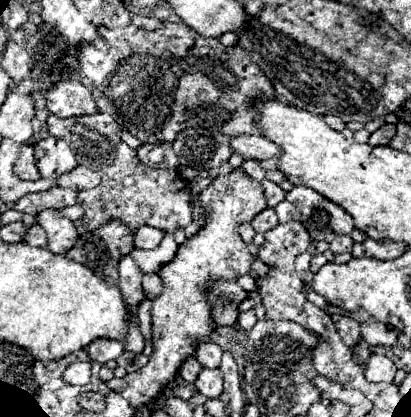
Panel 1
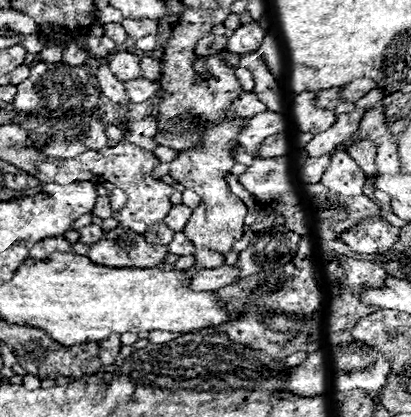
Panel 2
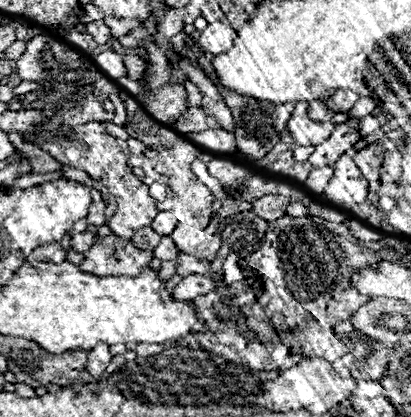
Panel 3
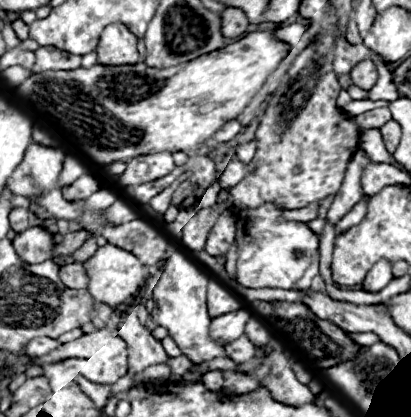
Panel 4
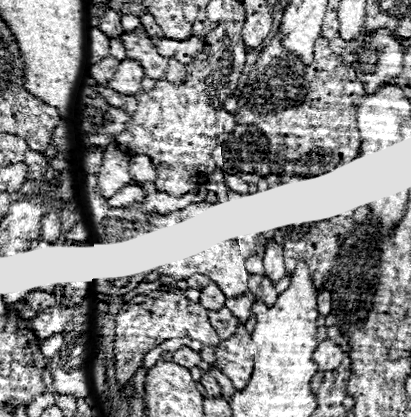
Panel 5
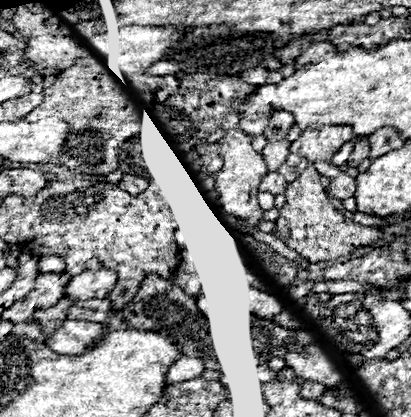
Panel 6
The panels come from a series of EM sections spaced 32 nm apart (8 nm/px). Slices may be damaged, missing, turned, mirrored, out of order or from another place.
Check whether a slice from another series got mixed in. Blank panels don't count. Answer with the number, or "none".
4

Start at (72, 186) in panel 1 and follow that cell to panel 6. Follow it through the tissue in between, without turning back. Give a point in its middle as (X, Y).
(52, 262)

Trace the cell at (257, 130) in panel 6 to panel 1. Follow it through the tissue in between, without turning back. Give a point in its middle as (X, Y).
(251, 146)

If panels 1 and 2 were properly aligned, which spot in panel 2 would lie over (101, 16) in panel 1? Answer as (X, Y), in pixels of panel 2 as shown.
(385, 320)

